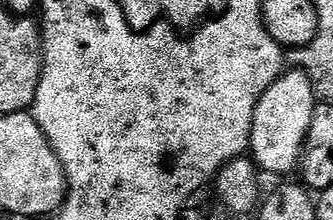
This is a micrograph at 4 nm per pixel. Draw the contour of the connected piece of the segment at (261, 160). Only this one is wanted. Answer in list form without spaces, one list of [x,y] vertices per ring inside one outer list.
[[[305,70],[297,71],[283,71],[278,80],[272,82],[268,90],[264,90],[256,106],[256,114],[252,118],[249,151],[252,153],[255,165],[263,173],[275,172],[276,175],[282,176],[293,168],[295,171],[301,165],[302,153],[306,150],[308,130],[312,126],[316,97],[312,90],[310,75]]]

